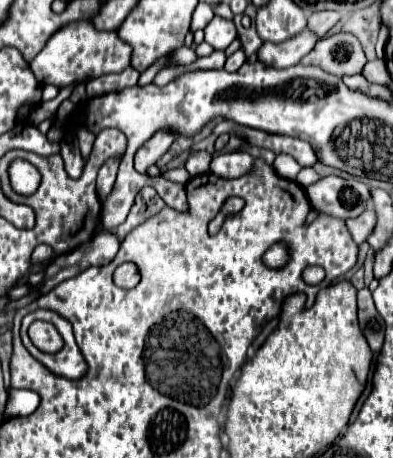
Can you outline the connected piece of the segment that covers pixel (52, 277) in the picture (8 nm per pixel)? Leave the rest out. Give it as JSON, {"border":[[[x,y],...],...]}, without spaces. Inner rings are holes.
{"border":[[[108,231],[96,233],[90,243],[80,245],[72,253],[60,255],[46,269],[46,277],[44,277],[42,285],[40,285],[40,291],[48,293],[58,283],[62,283],[62,281],[78,275],[80,271],[84,271],[90,265],[108,265],[116,257],[118,247],[120,247],[120,241],[116,239],[116,235],[112,235]]]}

